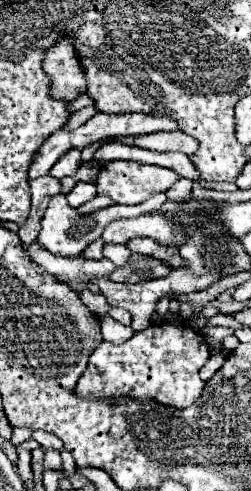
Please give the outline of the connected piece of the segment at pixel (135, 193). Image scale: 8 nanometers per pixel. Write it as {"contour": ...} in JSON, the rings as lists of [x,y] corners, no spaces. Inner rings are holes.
{"contour":[[[117,160],[104,164],[98,172],[98,194],[110,196],[116,204],[140,204],[156,192],[166,192],[180,176],[174,170],[148,166],[134,161]]]}

